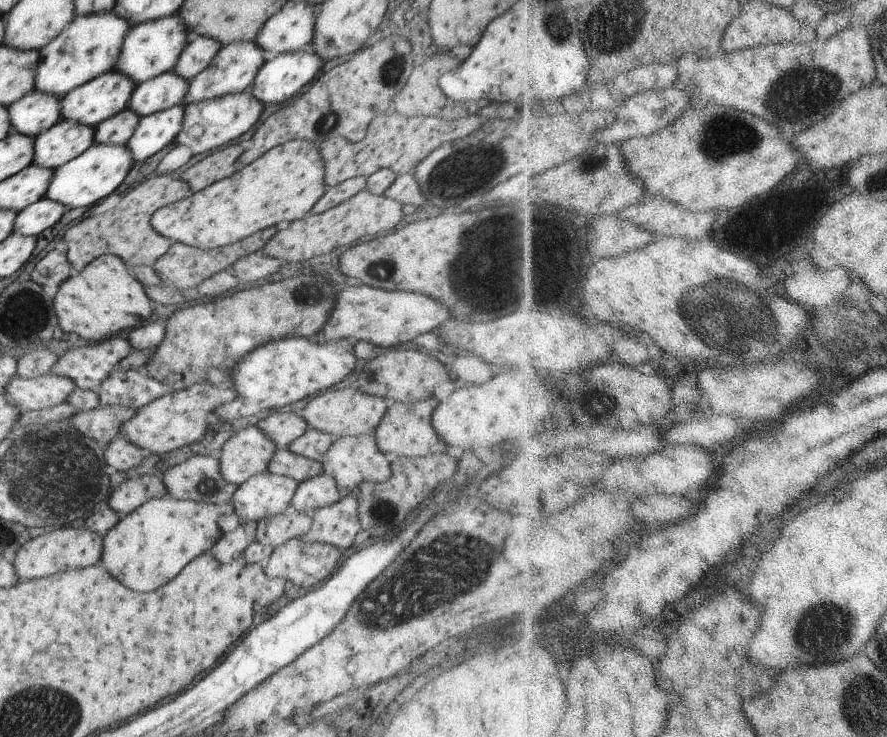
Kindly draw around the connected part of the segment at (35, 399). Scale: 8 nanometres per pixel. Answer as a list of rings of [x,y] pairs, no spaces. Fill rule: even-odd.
[[[46,373],[31,379],[14,375],[6,383],[3,393],[12,406],[25,413],[62,404],[74,389],[76,386],[69,378]]]

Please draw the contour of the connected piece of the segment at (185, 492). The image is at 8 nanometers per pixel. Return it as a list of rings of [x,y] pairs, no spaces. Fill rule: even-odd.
[[[198,455],[191,456],[180,464],[167,467],[160,471],[168,495],[178,501],[195,501],[204,504],[222,504],[230,502],[234,491],[237,489],[235,484],[229,483],[220,472],[220,463],[215,456]]]

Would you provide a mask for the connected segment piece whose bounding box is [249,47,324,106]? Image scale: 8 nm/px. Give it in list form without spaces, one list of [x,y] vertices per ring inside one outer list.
[[[308,47],[279,54],[262,65],[249,90],[264,106],[282,104],[294,98],[306,84],[310,84],[323,65],[323,60]]]

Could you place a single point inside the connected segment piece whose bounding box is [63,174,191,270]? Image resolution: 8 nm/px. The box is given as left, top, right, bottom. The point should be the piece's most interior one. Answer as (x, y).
(125, 231)

